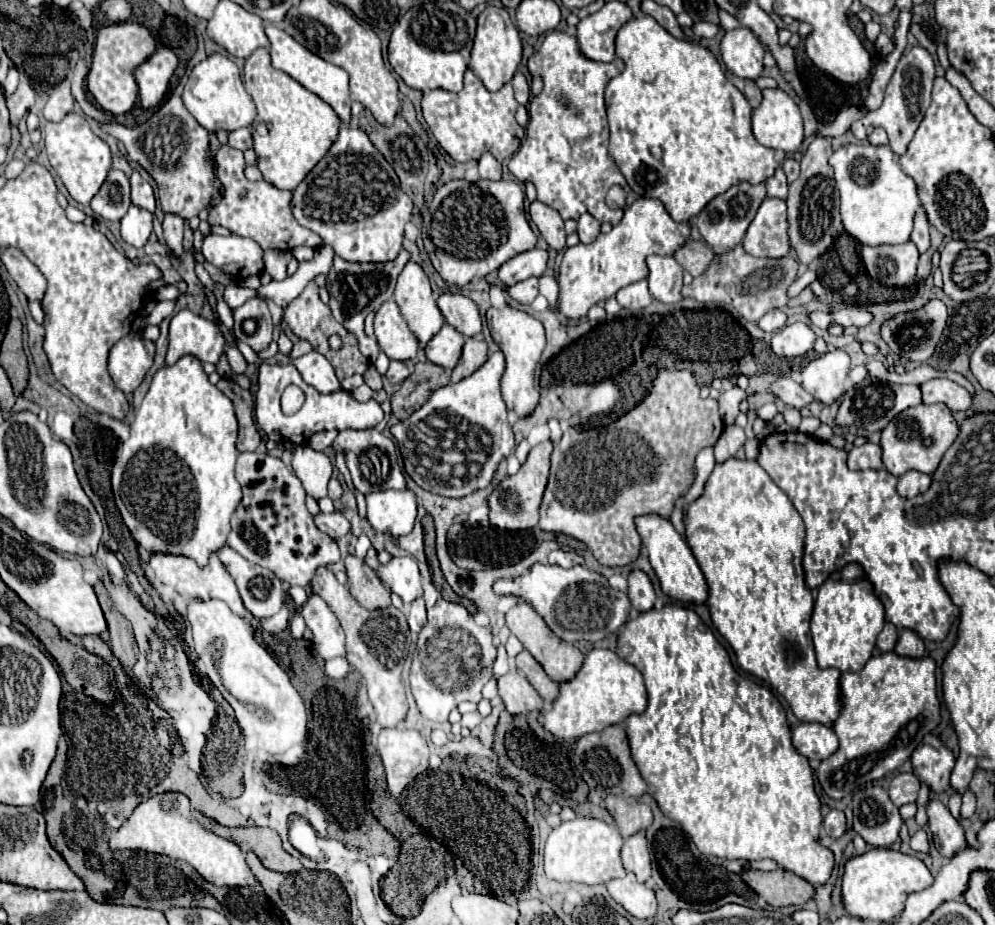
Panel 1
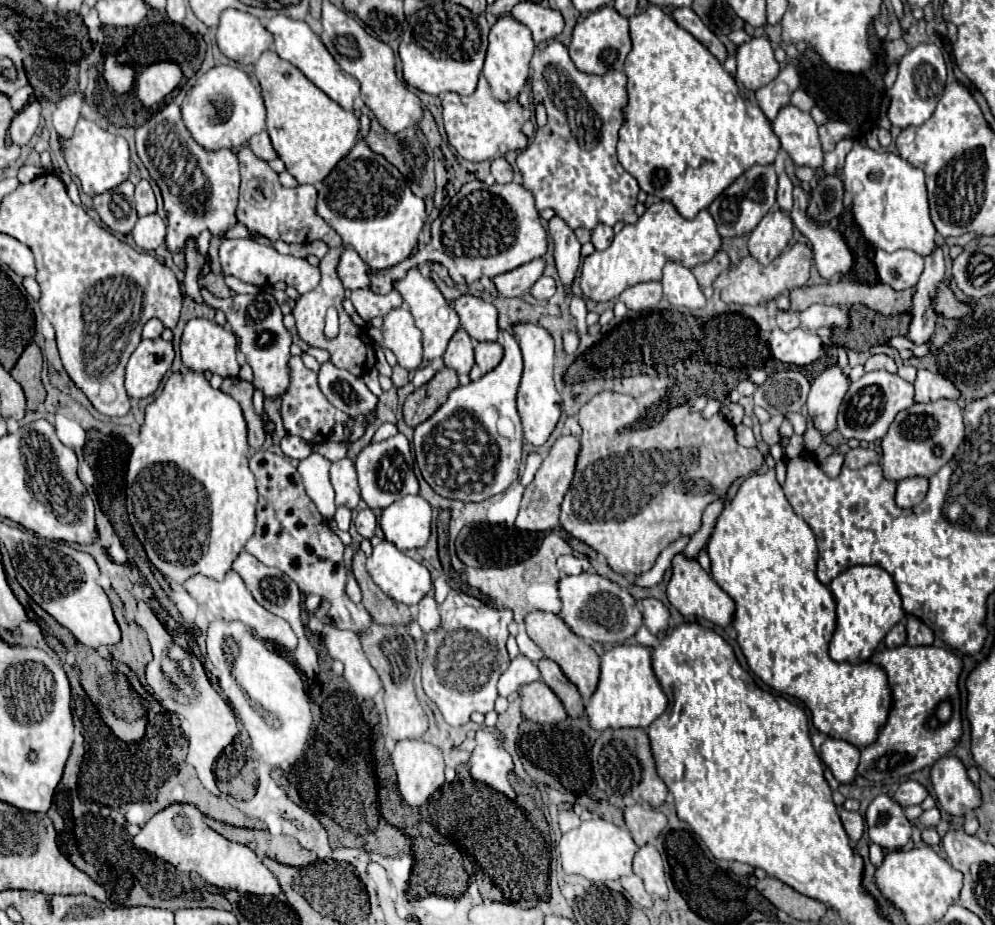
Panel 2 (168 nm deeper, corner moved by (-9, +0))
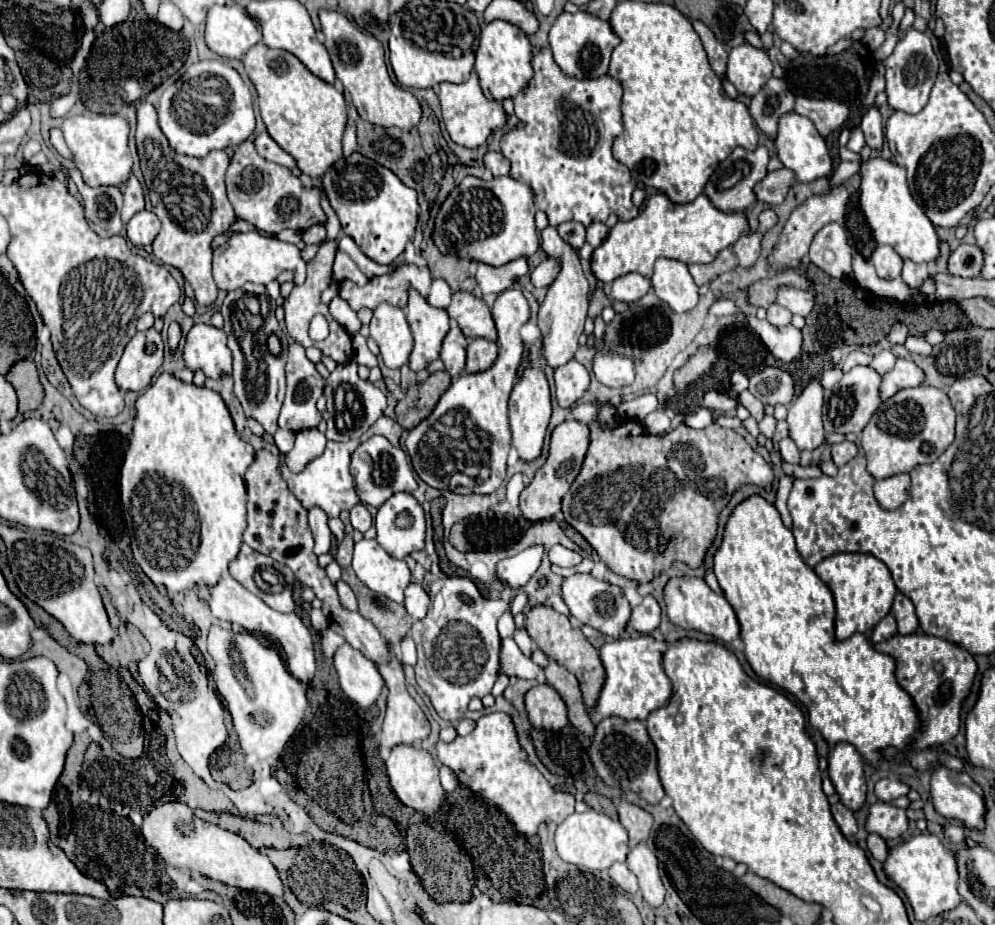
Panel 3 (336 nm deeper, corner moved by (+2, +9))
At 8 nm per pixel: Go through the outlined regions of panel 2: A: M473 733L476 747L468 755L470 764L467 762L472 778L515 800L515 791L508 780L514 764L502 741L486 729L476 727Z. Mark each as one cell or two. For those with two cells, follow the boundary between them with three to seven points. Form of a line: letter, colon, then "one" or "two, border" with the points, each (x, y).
A: one

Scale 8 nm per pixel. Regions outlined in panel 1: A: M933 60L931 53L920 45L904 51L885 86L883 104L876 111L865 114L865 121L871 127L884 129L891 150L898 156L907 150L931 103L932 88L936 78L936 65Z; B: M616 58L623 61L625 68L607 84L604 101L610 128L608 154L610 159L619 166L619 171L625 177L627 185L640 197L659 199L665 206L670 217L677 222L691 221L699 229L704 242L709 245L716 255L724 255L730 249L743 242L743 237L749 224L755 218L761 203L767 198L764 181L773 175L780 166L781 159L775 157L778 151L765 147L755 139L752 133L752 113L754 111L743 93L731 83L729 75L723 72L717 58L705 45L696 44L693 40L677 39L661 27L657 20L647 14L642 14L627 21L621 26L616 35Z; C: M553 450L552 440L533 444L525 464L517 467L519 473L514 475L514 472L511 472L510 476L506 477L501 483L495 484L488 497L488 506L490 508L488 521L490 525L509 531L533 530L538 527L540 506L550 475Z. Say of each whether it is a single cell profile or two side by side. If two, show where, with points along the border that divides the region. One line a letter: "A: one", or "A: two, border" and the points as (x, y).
A: one
B: two, border (763, 182), (752, 184), (747, 180), (743, 180), (733, 184), (717, 194), (690, 220)
C: one

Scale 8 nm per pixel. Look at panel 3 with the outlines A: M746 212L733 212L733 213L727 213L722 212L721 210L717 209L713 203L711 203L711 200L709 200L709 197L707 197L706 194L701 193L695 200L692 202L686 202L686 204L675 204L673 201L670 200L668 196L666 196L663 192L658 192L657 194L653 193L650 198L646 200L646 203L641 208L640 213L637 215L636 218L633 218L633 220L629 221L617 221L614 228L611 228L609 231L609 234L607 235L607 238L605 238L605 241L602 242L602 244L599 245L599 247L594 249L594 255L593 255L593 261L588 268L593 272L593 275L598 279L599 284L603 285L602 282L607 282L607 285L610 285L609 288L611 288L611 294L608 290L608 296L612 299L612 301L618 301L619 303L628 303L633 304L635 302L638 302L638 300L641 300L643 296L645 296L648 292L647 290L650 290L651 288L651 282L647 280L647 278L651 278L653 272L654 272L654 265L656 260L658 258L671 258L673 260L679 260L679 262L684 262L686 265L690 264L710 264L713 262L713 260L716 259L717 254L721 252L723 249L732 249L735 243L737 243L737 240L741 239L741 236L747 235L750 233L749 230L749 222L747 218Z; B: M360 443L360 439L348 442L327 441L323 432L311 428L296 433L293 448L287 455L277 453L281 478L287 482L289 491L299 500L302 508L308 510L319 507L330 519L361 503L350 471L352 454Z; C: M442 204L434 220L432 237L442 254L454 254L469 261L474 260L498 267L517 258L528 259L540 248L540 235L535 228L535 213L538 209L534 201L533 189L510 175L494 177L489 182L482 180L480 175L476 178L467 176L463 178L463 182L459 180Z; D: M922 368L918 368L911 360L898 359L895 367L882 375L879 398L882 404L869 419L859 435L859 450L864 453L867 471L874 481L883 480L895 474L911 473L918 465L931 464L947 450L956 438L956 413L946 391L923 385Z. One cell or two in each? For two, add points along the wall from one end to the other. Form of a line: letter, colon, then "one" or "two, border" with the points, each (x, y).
A: two, border (646, 278), (642, 274), (632, 271), (619, 275), (609, 284)
B: two, border (327, 441), (323, 451), (311, 459), (299, 471), (293, 471), (286, 464), (286, 455)
C: one
D: two, border (922, 385), (904, 387), (882, 401)

